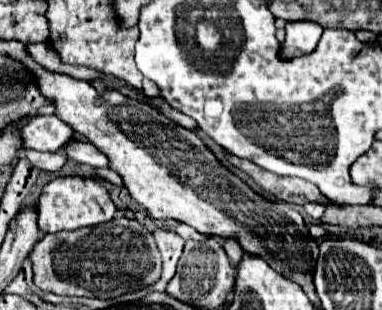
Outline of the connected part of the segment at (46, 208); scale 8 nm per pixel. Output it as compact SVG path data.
M61 176L53 178L41 192L39 202L39 228L43 232L61 232L61 230L77 230L83 226L95 226L113 220L117 207L105 186L97 180L81 178L81 176Z

